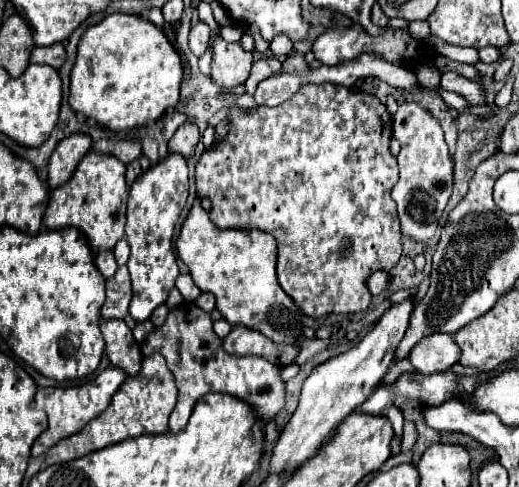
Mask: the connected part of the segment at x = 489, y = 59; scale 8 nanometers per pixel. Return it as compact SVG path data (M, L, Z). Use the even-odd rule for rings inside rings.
M487 46L487 48L479 50L479 58L481 58L481 62L485 62L485 64L493 64L493 62L497 62L497 60L501 58L501 48L497 48L497 46Z

